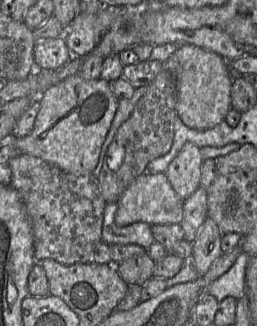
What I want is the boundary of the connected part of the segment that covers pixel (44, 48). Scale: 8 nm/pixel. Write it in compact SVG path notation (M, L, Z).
M63 36L36 40L33 54L35 67L43 69L60 68L72 58Z

